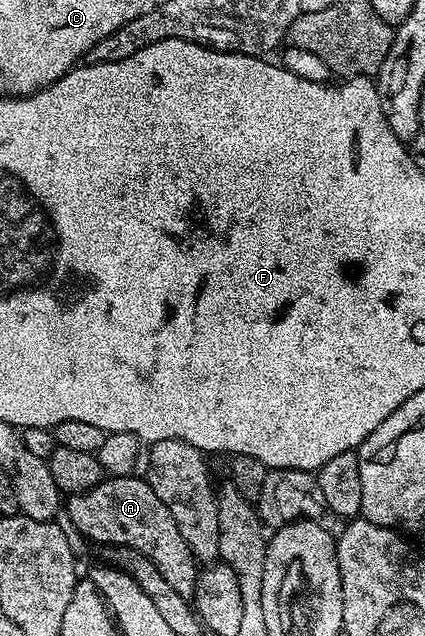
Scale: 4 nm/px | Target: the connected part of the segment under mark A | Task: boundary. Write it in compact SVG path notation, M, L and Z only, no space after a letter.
M135 474L108 477L83 495L71 496L66 510L72 526L99 545L132 548L149 559L176 592L186 597L195 596L198 560L192 556L182 533L178 533L178 525L174 525L170 509L162 505L162 497L154 493L147 478L136 478Z

